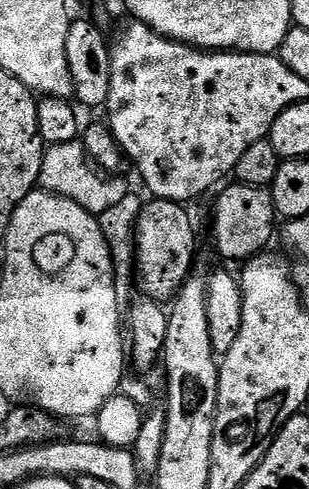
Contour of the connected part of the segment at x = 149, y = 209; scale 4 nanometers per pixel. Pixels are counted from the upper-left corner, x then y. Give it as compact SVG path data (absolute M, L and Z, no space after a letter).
M154 198L143 205L134 226L134 244L137 247L136 286L145 297L156 302L165 303L173 299L192 273L190 265L194 262L194 222L186 210L189 209L183 203Z

